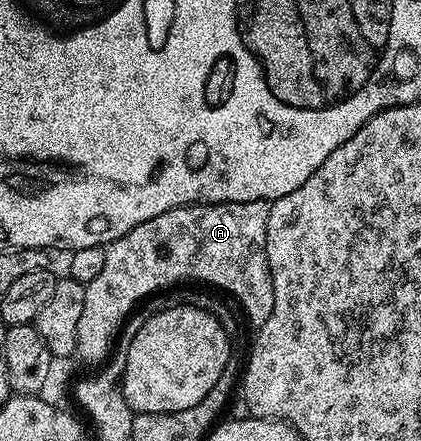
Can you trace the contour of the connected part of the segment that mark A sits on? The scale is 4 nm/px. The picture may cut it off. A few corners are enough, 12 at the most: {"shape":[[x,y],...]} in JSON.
{"shape":[[268,202],[176,206],[108,243],[77,354],[125,317],[210,282],[260,328],[275,308]]}

